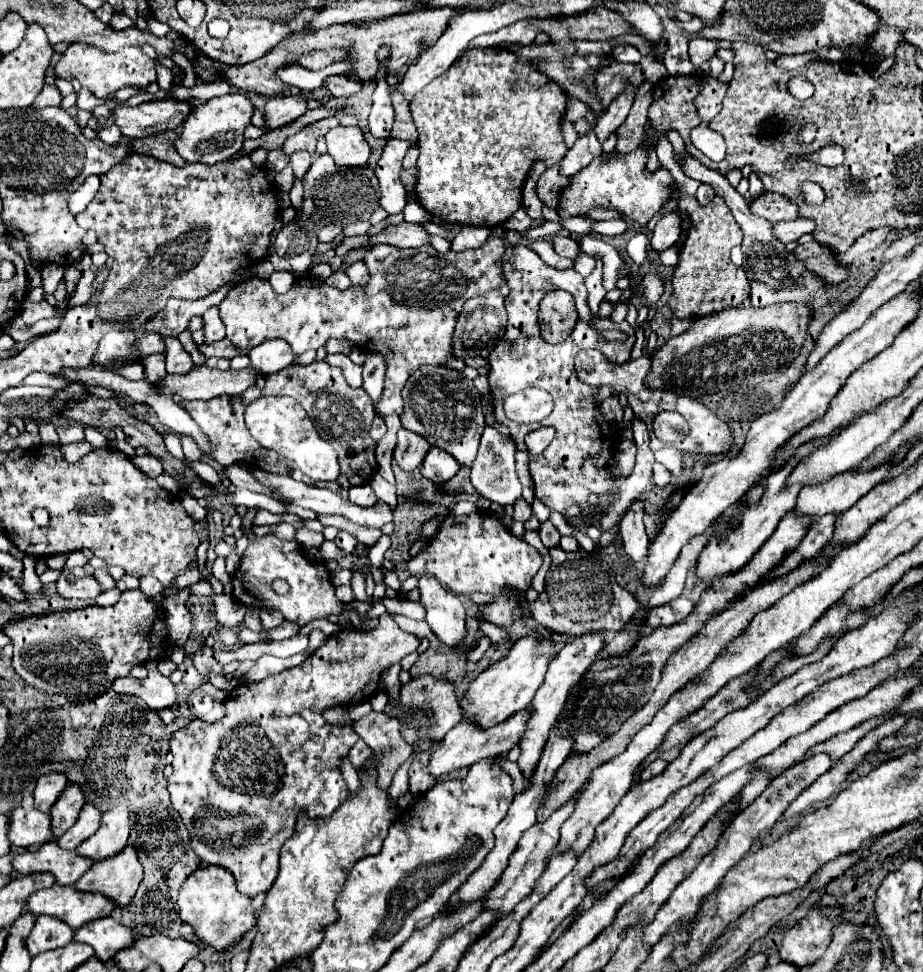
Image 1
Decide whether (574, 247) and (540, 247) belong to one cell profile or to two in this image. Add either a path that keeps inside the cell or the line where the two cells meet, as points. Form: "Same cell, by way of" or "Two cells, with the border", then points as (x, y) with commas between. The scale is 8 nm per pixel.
Two cells, with the border (552, 239), (552, 244), (554, 244), (554, 247), (557, 249)

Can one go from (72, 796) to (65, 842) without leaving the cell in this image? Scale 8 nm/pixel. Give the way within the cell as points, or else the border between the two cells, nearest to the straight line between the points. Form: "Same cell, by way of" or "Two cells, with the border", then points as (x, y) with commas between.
Two cells, with the border (57, 841), (66, 830), (74, 826), (87, 801)

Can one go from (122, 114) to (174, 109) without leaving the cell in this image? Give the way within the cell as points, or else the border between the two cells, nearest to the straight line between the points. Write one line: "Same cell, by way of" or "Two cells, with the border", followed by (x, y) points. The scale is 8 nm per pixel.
Same cell, by way of (143, 120)

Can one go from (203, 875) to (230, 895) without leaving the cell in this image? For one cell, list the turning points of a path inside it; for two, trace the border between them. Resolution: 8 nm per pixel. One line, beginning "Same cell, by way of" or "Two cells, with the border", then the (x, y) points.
Same cell, by way of (217, 884)

